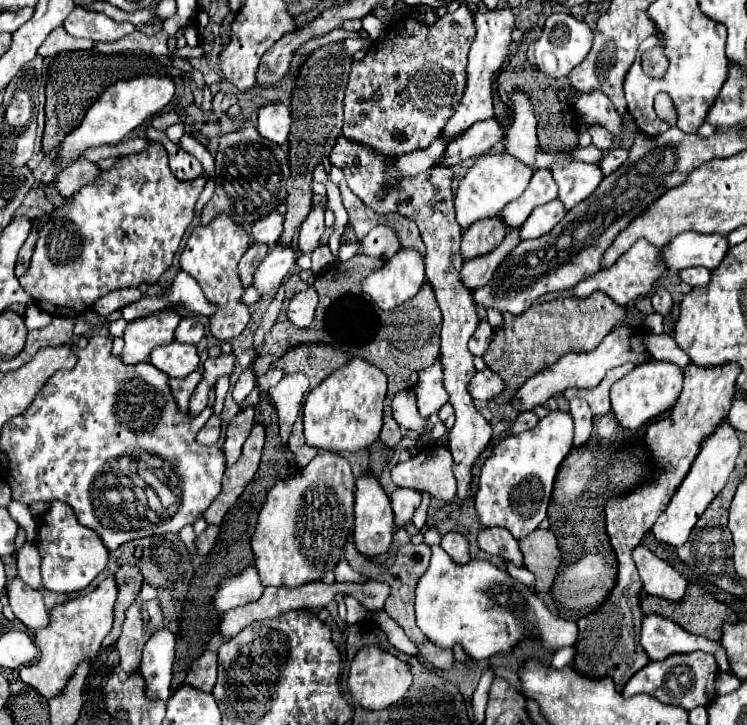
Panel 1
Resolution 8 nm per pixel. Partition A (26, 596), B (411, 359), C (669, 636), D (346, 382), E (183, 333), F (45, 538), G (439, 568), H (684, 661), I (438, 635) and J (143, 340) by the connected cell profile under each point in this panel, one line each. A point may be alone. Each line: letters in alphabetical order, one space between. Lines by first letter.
A
B
C
D
E
F
G I
H
J

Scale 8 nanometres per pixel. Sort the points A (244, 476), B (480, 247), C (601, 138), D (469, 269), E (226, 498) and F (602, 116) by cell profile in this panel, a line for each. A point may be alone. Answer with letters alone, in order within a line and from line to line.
A E
B
C
D
F

